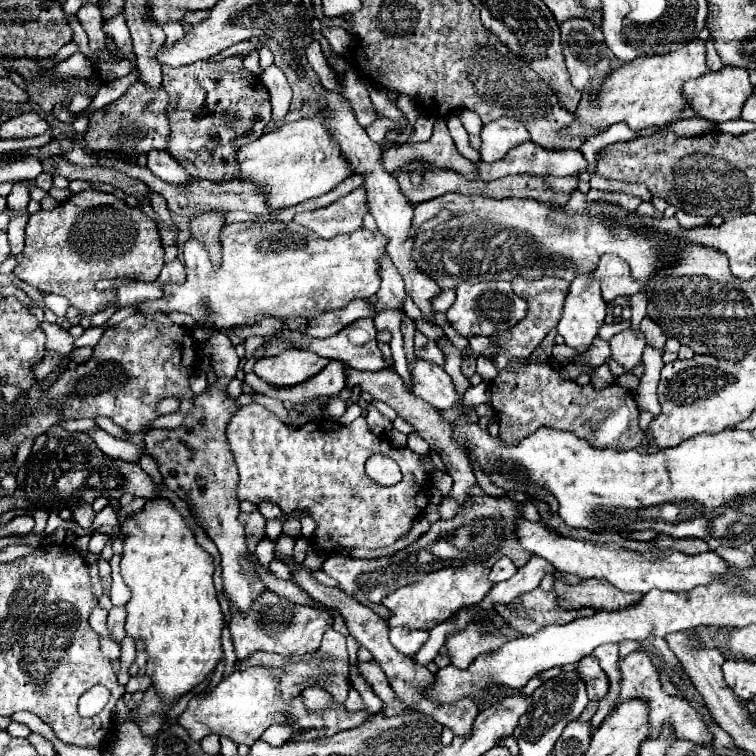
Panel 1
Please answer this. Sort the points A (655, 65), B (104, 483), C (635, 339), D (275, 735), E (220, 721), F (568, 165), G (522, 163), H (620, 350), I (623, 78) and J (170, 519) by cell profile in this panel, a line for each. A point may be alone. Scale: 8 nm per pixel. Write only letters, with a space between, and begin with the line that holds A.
A I
B
C H
D
E
F G
J

